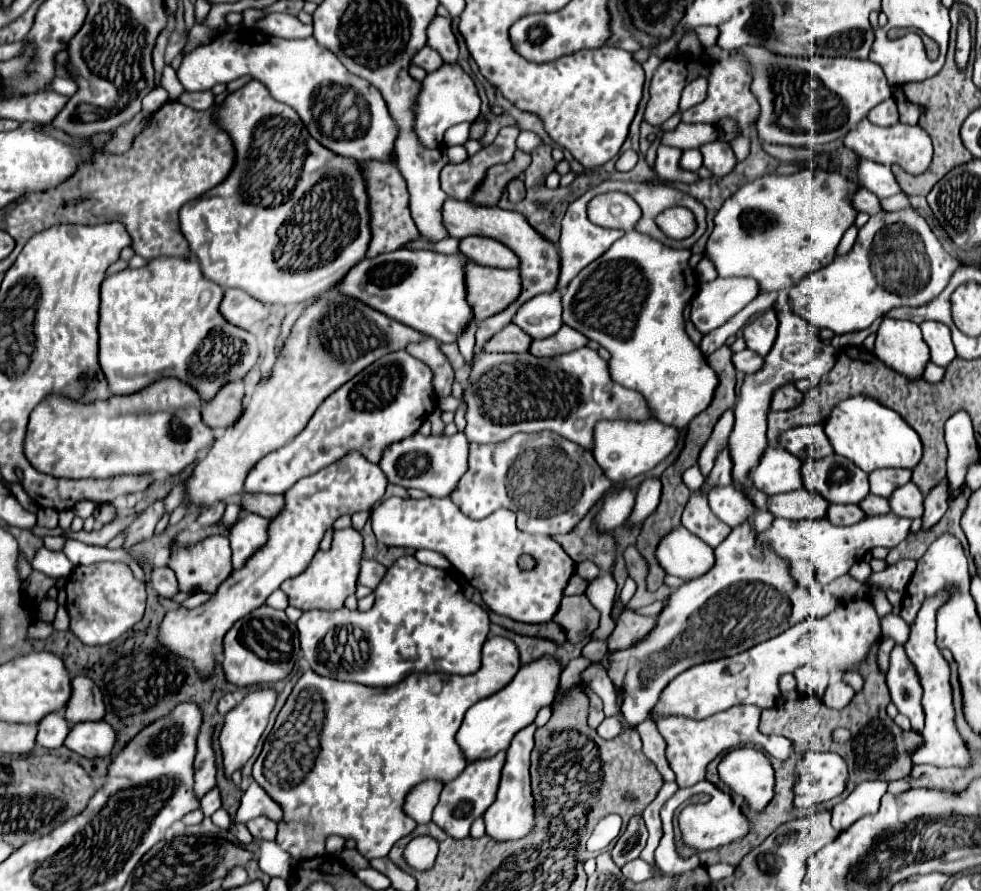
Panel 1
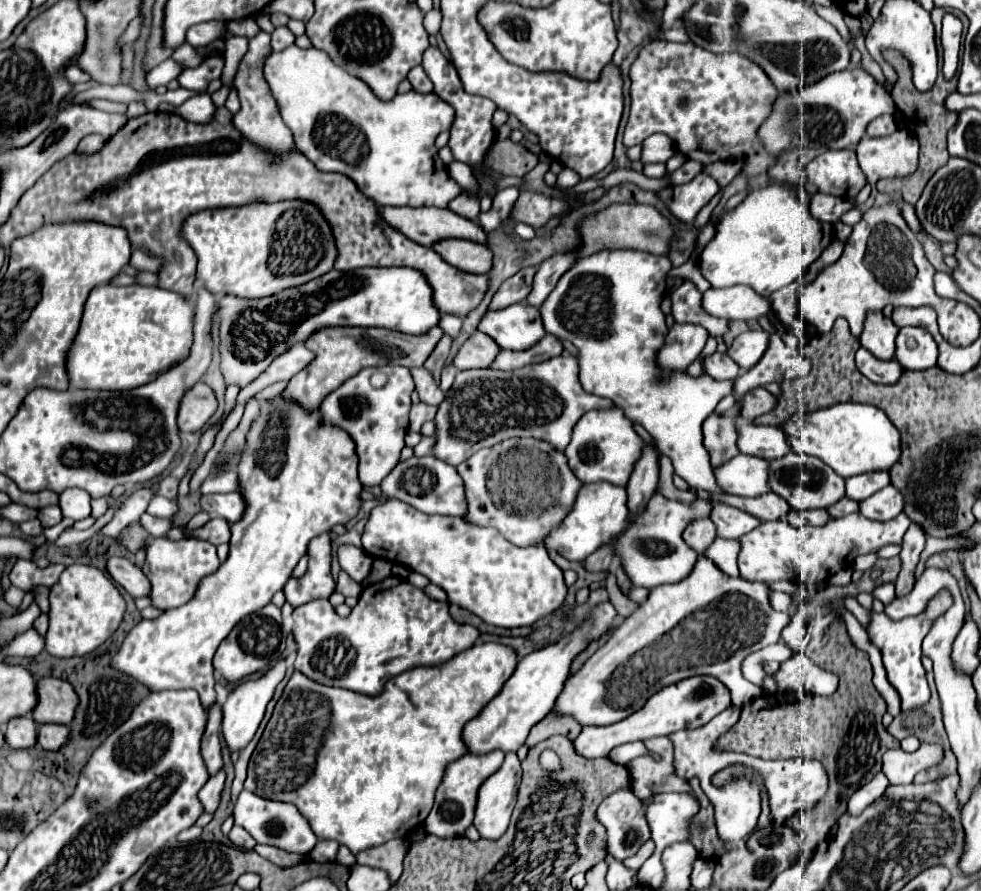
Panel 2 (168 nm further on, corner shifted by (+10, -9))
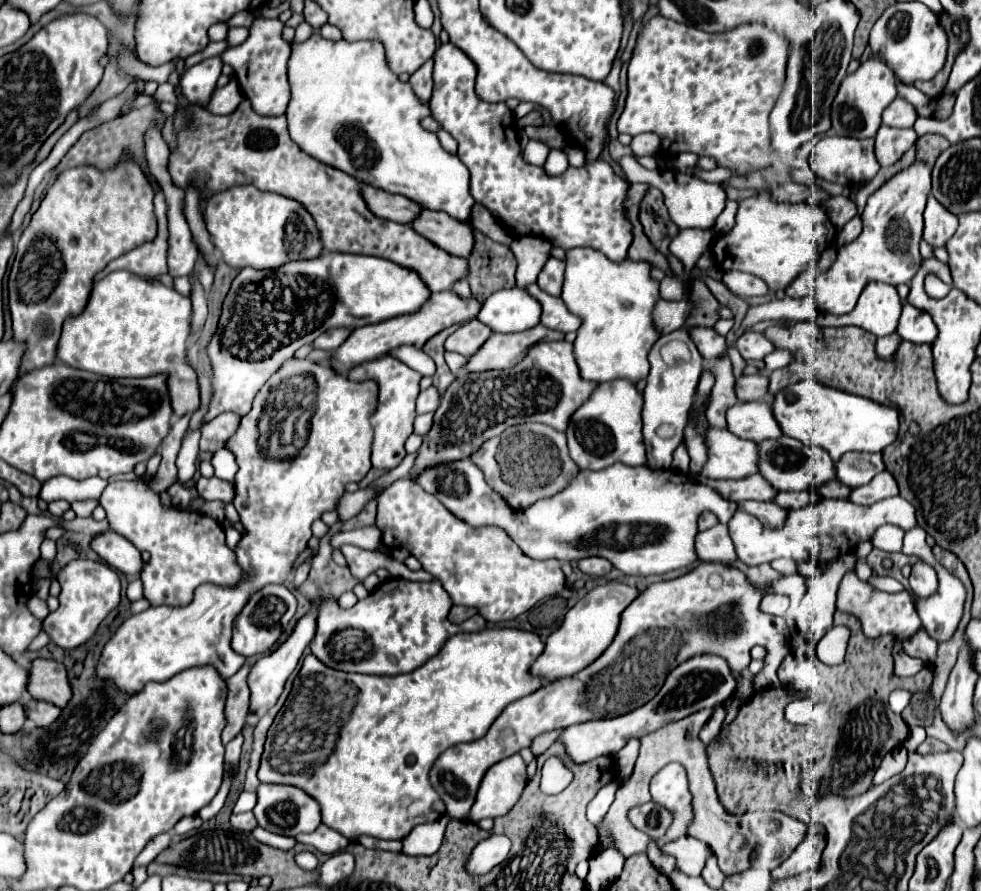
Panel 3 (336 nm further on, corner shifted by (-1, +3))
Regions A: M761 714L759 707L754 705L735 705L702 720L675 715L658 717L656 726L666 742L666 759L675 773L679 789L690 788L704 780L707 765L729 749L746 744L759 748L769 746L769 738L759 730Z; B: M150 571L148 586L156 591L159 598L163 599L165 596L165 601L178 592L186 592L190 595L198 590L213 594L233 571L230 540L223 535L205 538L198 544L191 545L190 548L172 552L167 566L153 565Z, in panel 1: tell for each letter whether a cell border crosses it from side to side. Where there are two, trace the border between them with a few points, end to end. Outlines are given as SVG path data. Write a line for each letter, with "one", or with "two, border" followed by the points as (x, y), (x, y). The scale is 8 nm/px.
A: one
B: two, border (168, 564), (177, 580), (180, 591)

